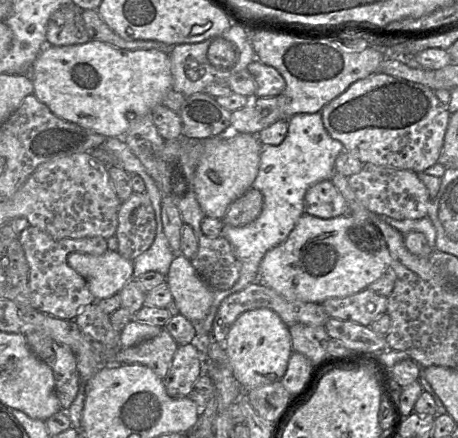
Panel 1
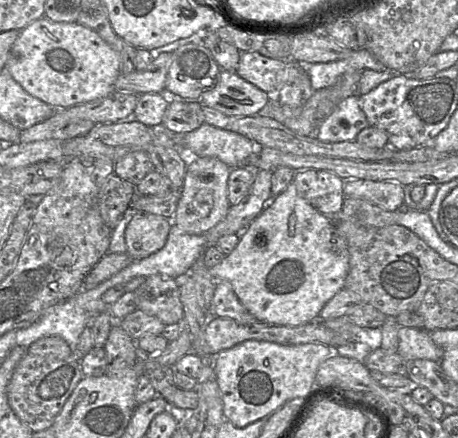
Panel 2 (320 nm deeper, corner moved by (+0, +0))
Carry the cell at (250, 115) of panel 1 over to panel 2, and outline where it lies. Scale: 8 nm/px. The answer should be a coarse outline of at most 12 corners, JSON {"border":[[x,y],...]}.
{"border":[[187,166],[172,225],[202,235],[223,220],[231,168]]}

